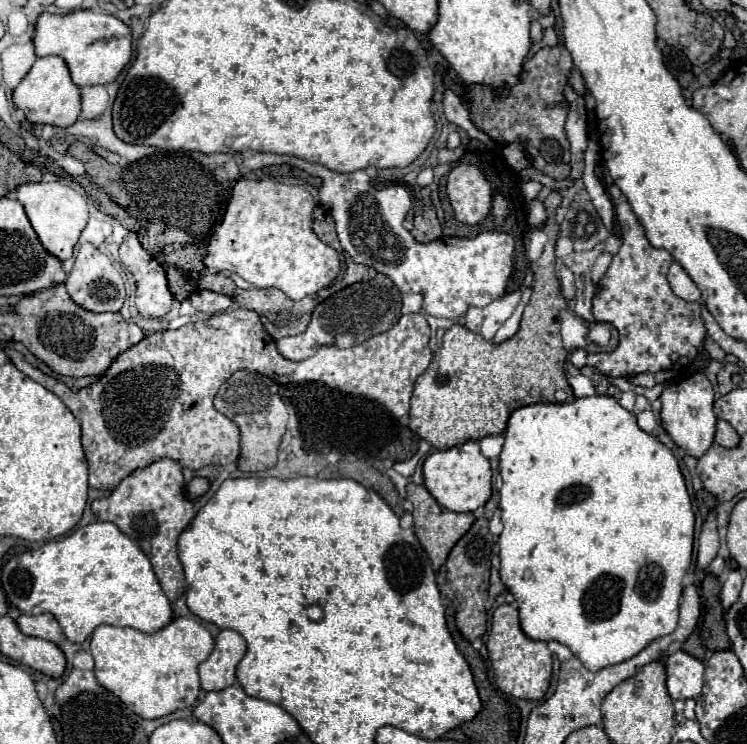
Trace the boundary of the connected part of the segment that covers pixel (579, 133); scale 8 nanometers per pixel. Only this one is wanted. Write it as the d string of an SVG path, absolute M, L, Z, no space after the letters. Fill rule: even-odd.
M570 86L564 90L564 104L568 108L566 134L572 146L572 178L580 178L584 172L584 150L586 150L586 106L584 98L578 96Z

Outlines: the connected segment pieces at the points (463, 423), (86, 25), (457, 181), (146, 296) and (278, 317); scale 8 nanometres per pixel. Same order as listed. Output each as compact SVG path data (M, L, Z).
M550 192L544 200L548 214L544 230L548 242L542 256L532 264L532 296L522 314L520 330L506 342L494 344L484 340L480 334L454 324L446 330L442 346L432 356L428 370L418 376L410 400L408 428L430 442L436 450L448 450L468 442L470 438L482 440L490 434L504 434L514 410L536 402L556 402L556 390L568 390L564 374L568 350L562 346L558 320L560 312L566 308L566 300L560 294L554 258L554 242L558 238L554 212L560 202L560 192Z
M76 10L62 16L44 12L36 22L34 46L38 56L56 54L64 58L74 84L84 88L108 84L118 78L132 58L132 30L116 16L102 14L100 10Z
M458 164L448 174L448 200L456 220L466 224L482 222L492 210L492 190L484 174L472 164Z
M134 232L120 244L120 260L136 280L138 312L150 318L164 316L174 302L168 290L166 274L162 266L140 246Z
M252 288L246 292L242 290L234 296L234 300L242 308L254 310L260 316L264 330L274 340L304 332L310 322L310 314L318 304L316 298L312 298L312 296L306 296L296 304L278 288L264 288L264 290Z

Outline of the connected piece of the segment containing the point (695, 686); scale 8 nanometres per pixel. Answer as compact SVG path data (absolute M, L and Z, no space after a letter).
M678 650L668 656L668 694L672 700L688 700L688 698L700 698L700 690L704 684L704 664Z

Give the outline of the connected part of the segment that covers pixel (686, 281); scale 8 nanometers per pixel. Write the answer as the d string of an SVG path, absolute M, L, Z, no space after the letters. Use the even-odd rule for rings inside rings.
M672 262L670 272L668 272L668 282L672 292L686 300L686 302L700 302L700 290L698 286L692 282L692 278L684 272L684 268L678 262Z

